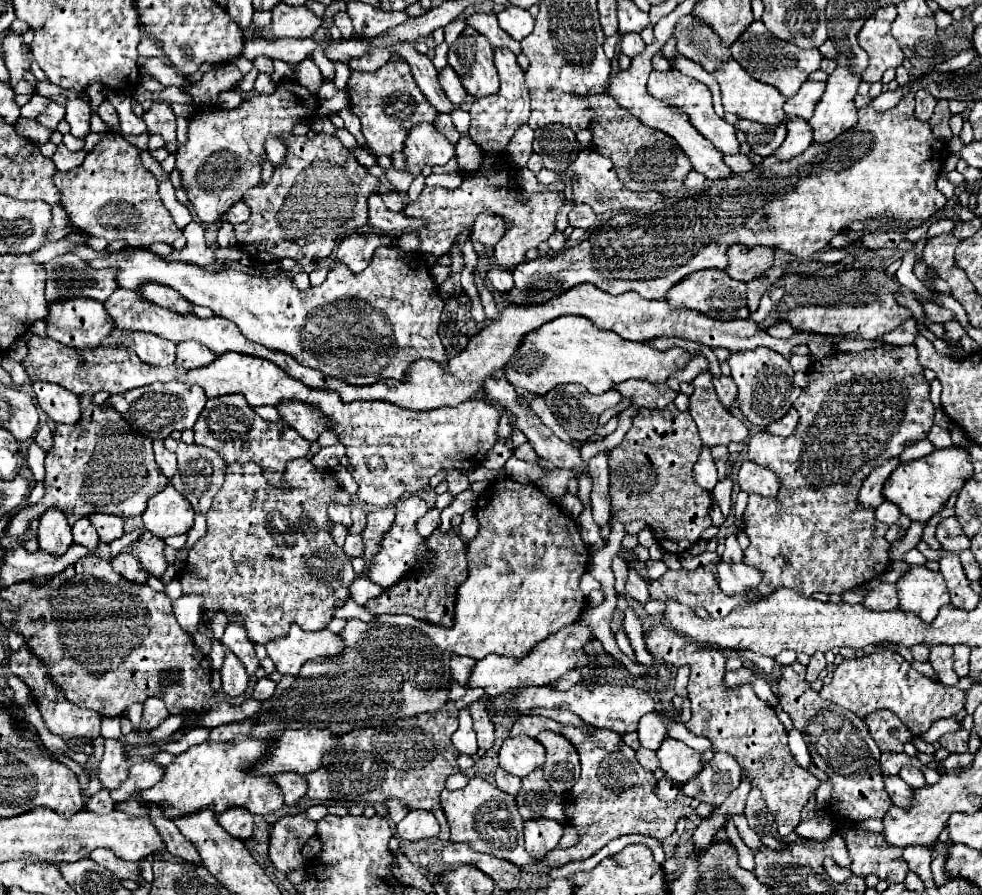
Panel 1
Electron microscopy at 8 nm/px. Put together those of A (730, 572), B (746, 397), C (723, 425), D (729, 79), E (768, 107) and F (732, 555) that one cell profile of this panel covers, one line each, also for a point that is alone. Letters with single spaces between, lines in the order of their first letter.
A
B
C
D E
F

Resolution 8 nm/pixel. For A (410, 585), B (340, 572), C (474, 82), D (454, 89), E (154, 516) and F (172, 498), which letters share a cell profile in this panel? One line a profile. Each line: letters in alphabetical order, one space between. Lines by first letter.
A
B
C
D
E F

